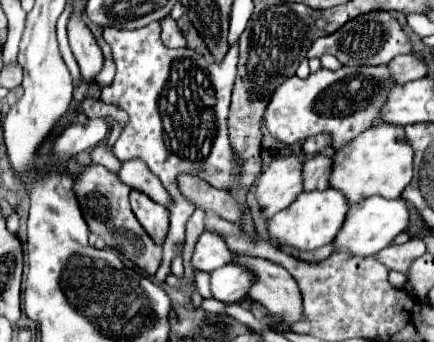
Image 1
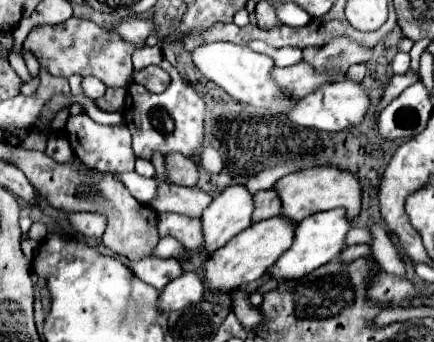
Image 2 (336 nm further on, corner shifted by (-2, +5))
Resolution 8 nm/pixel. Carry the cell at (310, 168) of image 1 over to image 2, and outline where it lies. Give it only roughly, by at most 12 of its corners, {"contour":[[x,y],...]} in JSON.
{"contour":[[272,191],[254,195],[252,221],[280,213],[280,199]]}

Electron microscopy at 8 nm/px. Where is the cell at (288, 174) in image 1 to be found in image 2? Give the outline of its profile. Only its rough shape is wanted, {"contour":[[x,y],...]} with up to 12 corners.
{"contour":[[226,187],[200,215],[210,257],[250,225],[252,193]]}

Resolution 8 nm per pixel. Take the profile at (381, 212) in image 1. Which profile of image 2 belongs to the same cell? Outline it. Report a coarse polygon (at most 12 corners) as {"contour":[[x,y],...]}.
{"contour":[[344,209],[296,225],[288,253],[268,267],[278,283],[336,259],[352,227]]}

